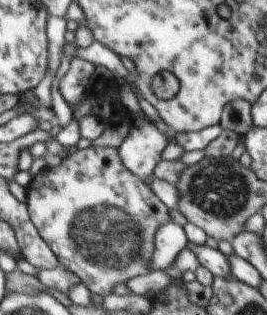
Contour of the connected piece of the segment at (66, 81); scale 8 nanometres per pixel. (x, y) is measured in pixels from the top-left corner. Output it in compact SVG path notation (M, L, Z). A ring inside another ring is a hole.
M73 57L70 68L61 79L59 88L63 98L71 105L81 103L84 100L86 87L90 84L90 78L95 70L95 65L79 57Z

